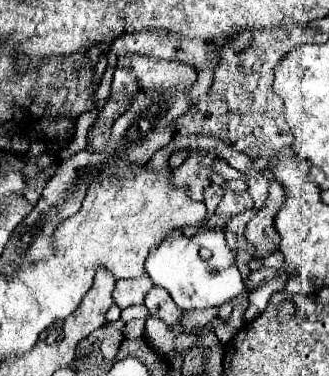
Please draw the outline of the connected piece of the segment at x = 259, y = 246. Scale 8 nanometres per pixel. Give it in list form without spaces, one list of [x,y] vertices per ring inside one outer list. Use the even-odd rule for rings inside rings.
[[[265,171],[265,177],[271,183],[269,197],[267,197],[265,205],[251,217],[251,221],[245,227],[245,241],[255,247],[253,257],[259,257],[259,259],[273,255],[279,247],[279,235],[273,227],[273,217],[277,215],[277,211],[279,211],[279,207],[283,205],[283,199],[285,199],[285,191],[273,179],[273,175],[269,171]]]

